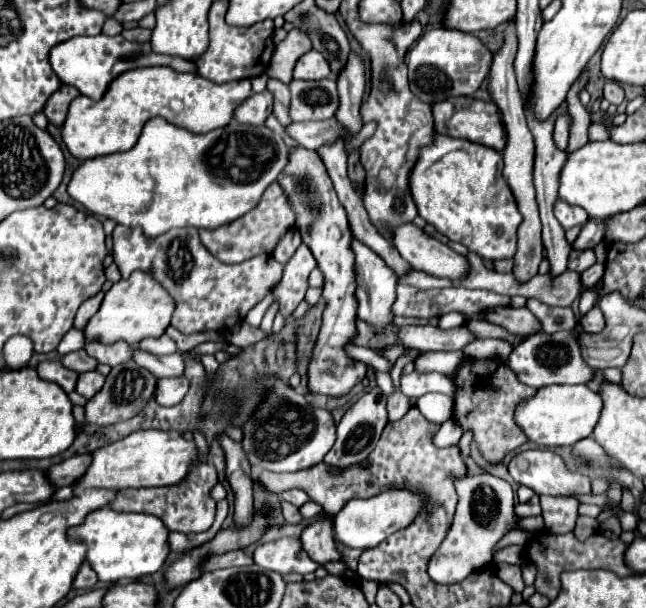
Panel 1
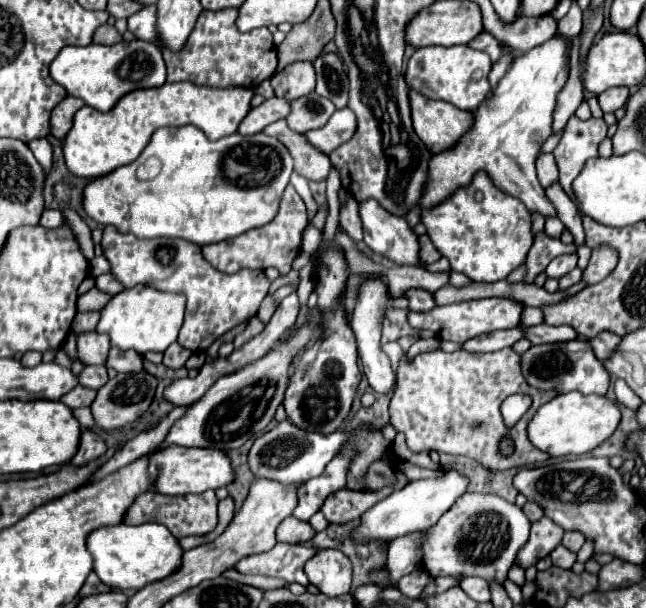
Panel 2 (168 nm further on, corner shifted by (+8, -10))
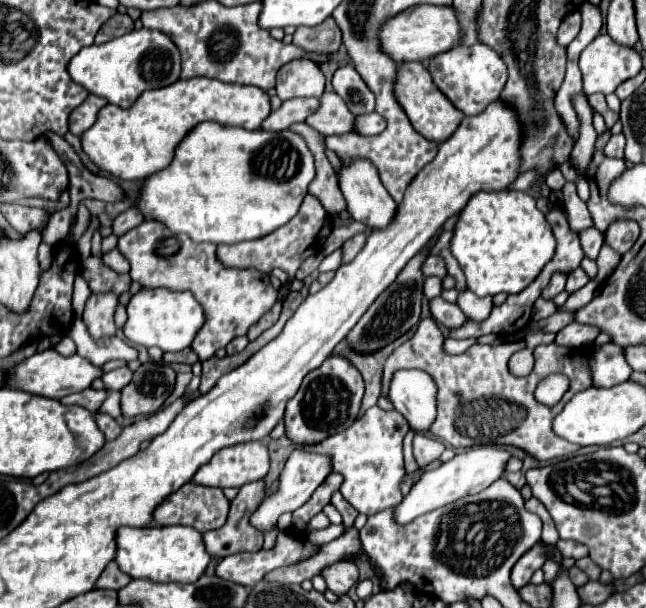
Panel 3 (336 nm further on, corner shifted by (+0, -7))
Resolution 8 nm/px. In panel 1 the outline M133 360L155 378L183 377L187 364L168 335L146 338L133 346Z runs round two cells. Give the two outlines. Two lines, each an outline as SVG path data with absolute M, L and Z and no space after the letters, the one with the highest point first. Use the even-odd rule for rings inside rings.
M168 335L146 338L137 344L141 352L150 353L153 356L168 356L177 353L177 345Z
M133 346L133 360L139 365L148 369L155 378L183 377L187 370L187 364L183 354L177 352L168 356L153 356L150 353L141 352L137 346Z

